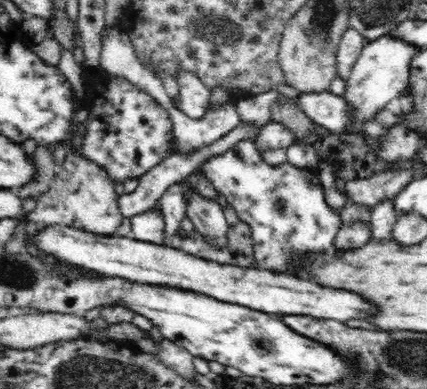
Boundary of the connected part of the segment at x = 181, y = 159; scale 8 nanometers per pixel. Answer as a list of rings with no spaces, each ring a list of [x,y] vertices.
[[[240,122],[238,127],[232,129],[230,133],[227,133],[224,137],[217,139],[214,143],[211,143],[206,147],[201,147],[200,149],[192,150],[185,154],[172,153],[168,157],[165,157],[160,163],[157,163],[152,169],[149,169],[144,175],[141,175],[136,179],[137,186],[134,191],[122,194],[118,197],[118,210],[120,210],[121,217],[131,218],[134,217],[134,215],[144,213],[145,211],[154,210],[158,207],[159,199],[162,197],[162,194],[171,185],[183,181],[190,173],[194,173],[194,171],[201,168],[203,163],[206,163],[208,159],[226,153],[226,150],[230,149],[233,145],[236,145],[238,141],[248,141],[248,139],[250,139],[250,141],[254,142],[260,129],[261,127],[256,126],[256,124]]]

